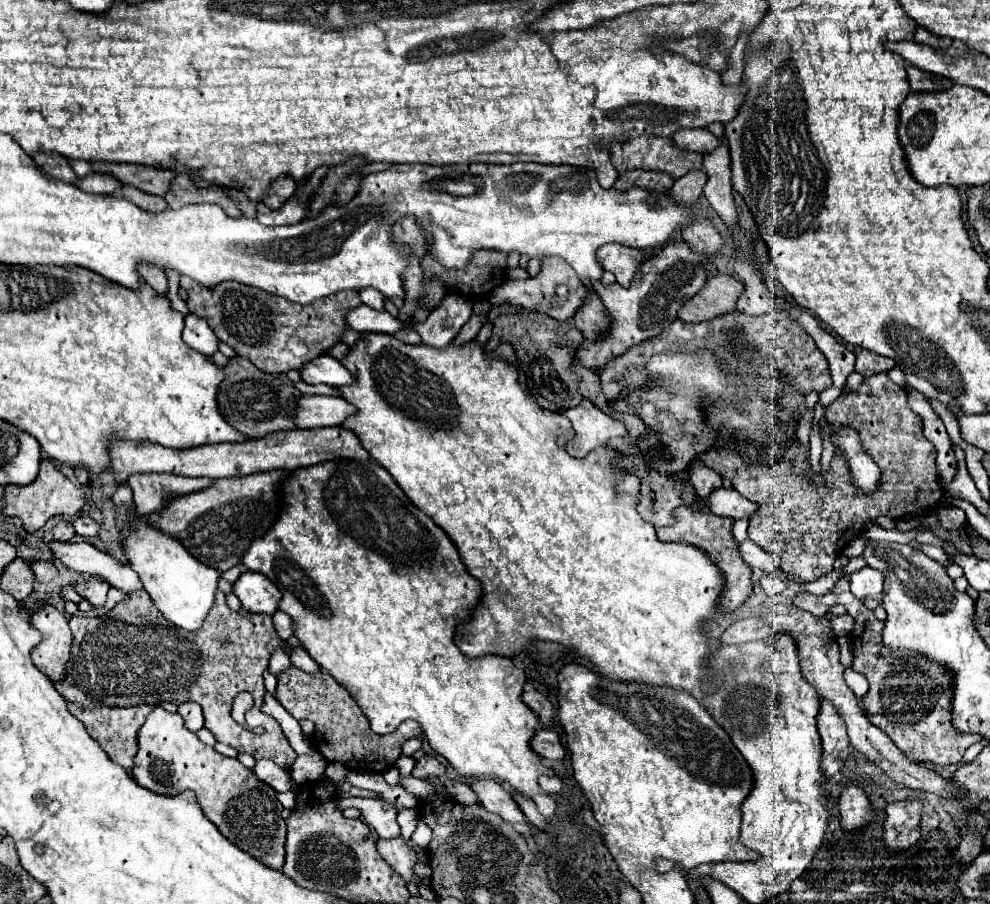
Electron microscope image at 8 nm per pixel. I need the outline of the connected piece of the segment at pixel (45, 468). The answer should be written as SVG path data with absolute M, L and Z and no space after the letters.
M42 459L40 473L34 483L26 487L14 487L14 485L6 487L2 513L8 517L20 517L26 529L32 533L38 527L42 527L46 519L50 519L52 515L76 515L82 505L84 505L84 491L76 487L66 475L62 475L48 459Z

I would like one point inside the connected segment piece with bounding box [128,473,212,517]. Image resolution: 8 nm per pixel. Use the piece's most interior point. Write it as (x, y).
(150, 489)

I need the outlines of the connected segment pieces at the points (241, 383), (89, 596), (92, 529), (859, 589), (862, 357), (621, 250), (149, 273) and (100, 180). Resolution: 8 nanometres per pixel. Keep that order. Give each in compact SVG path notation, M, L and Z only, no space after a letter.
M242 357L230 359L230 365L224 367L224 381L218 389L218 403L220 411L226 417L226 421L236 427L240 433L260 439L274 431L286 431L296 429L294 425L294 409L302 393L294 387L294 383L284 375L270 375L254 367L250 361Z
M90 579L90 581L84 581L84 583L76 585L76 591L78 591L86 601L90 601L94 607L104 605L108 589L110 589L110 585L106 585L106 581L98 581L98 579Z
M84 515L84 517L78 517L72 521L72 527L76 531L76 535L84 535L84 537L94 537L100 533L100 523L94 521L92 517Z
M864 567L858 573L850 575L850 591L858 597L858 599L880 599L882 597L882 583L884 577L870 567Z
M856 347L854 353L856 353L856 371L862 377L872 377L872 375L878 375L878 373L886 373L896 365L892 359L870 353L870 351L862 349L862 347Z
M604 245L598 251L600 265L616 275L616 281L622 287L628 287L638 273L638 267L644 263L644 253L624 245Z
M142 265L142 277L158 295L164 295L168 291L168 281L164 273L158 273L156 269L148 269Z
M90 173L82 179L78 179L76 185L86 193L104 193L104 195L112 195L122 189L122 183L116 177L102 175L102 173Z

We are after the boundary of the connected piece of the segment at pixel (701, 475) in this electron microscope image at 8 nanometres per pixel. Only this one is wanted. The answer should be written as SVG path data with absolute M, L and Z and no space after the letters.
M696 459L690 465L690 479L688 481L694 485L694 489L696 489L696 493L698 493L700 499L708 499L708 495L714 489L722 487L722 477L714 469L706 467L700 459Z

